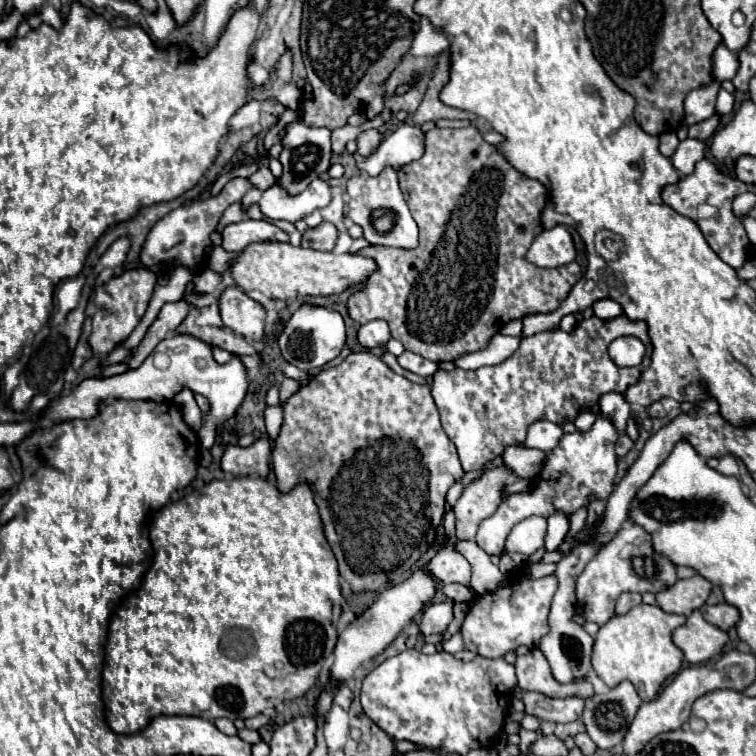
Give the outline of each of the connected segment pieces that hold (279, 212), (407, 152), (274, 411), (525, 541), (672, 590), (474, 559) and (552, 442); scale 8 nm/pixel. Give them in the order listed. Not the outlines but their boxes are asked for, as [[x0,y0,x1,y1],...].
[[260,178,332,222],[356,124,424,176],[264,406,282,440],[506,516,546,554],[656,576,712,616],[456,540,506,596],[524,420,564,452]]

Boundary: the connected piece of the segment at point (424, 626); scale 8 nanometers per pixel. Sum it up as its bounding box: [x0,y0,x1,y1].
[420,602,452,636]

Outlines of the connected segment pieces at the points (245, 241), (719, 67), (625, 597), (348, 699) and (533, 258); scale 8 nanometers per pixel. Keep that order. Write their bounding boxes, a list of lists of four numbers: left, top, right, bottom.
[[222,218,288,252],[714,44,738,82],[616,592,642,616],[334,686,352,710],[526,226,576,268]]

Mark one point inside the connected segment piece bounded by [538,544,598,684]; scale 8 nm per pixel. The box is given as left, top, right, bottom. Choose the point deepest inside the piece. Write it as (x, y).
(567, 647)

